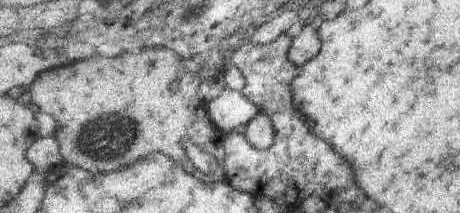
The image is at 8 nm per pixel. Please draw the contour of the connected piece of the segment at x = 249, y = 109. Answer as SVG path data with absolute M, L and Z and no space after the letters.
M227 88L207 104L211 126L224 133L242 130L259 113L259 107L247 100L242 92Z

